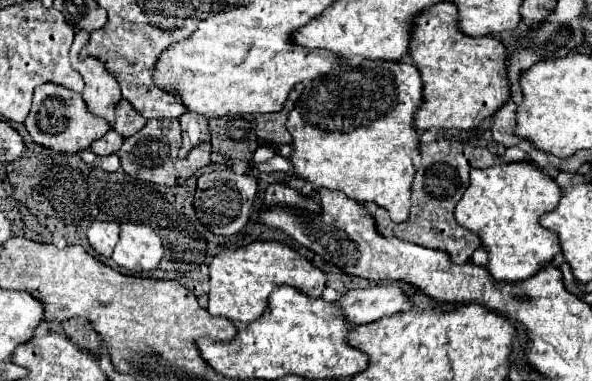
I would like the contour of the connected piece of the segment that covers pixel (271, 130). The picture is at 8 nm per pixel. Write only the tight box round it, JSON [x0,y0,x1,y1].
[255,87,303,145]

